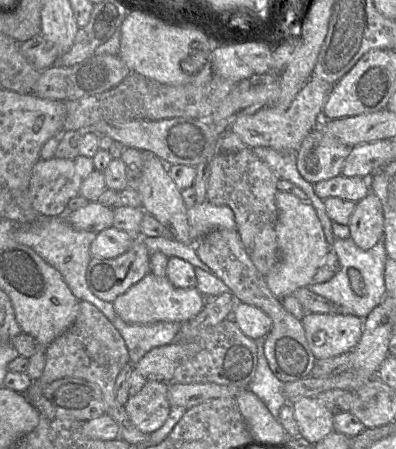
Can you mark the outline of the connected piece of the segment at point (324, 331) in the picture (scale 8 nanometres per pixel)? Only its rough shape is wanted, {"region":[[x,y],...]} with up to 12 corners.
{"region":[[308,312],[301,322],[317,360],[352,351],[364,319]]}

